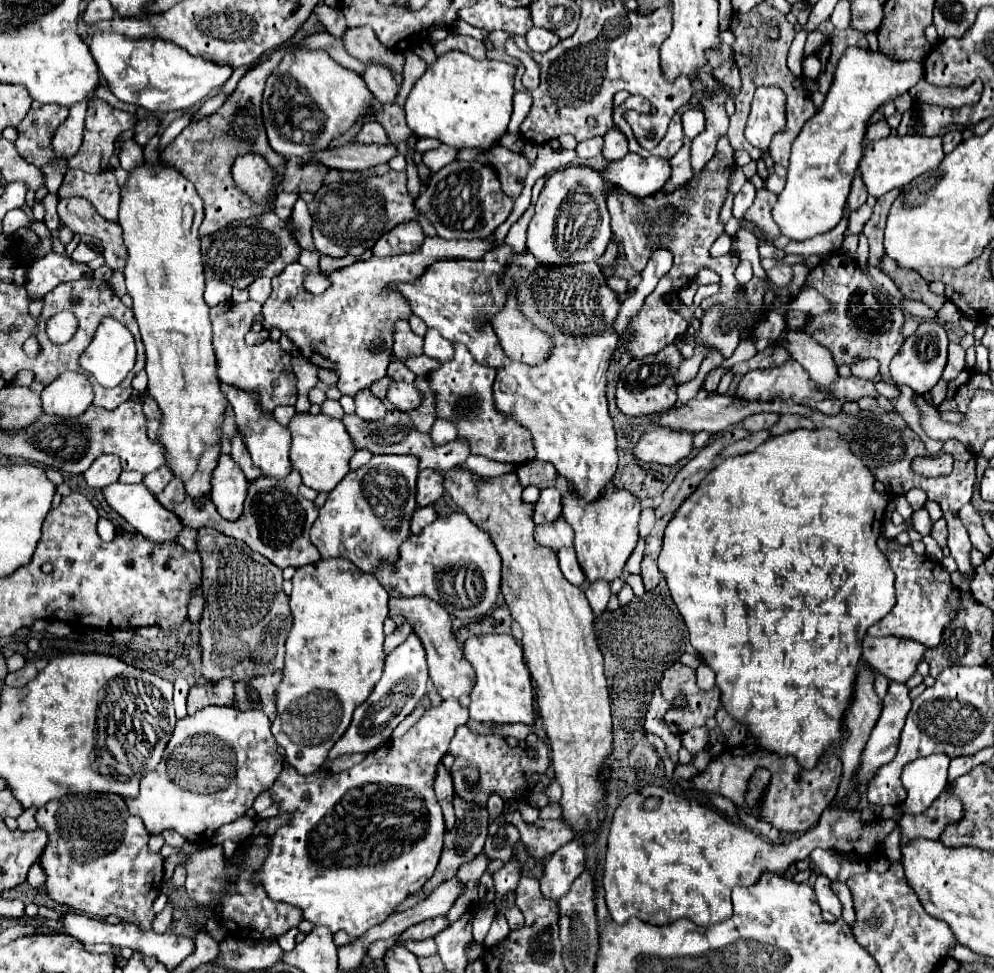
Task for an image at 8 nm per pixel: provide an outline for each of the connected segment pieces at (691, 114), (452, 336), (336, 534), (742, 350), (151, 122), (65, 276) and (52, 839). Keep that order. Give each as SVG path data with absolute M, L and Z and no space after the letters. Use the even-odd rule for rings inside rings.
M686 109L682 115L682 123L686 137L692 139L700 129L704 129L704 113L700 113L700 109Z
M500 245L488 251L480 261L440 261L432 265L428 273L420 277L420 281L400 283L392 287L398 289L410 301L412 313L418 315L428 327L438 329L440 335L450 341L464 343L480 365L496 369L496 381L492 387L496 411L516 419L522 427L532 433L536 459L552 463L558 475L564 475L568 483L578 489L580 497L584 497L586 501L596 499L602 489L610 483L618 463L616 435L606 401L606 371L620 341L614 329L614 321L620 311L620 299L618 293L608 287L600 265L596 261L540 265L536 257L526 249L522 253L514 253L510 245ZM510 291L516 293L524 317L528 317L540 331L544 331L552 339L552 353L540 365L512 361L504 353L494 333L492 317L500 313L500 309L504 309Z
M374 455L366 465L350 471L320 507L310 539L324 559L344 557L358 569L374 573L382 563L396 563L400 545L412 535L410 519L416 505L416 479L420 467L414 455Z
M742 339L742 341L738 343L736 351L732 353L732 357L722 362L720 367L729 369L732 365L740 363L740 361L744 361L744 359L750 359L752 355L756 355L756 347L754 347L752 339Z
M140 119L134 127L134 141L140 147L146 147L150 137L154 137L158 131L158 121L156 119Z
M48 253L46 257L34 261L26 269L26 291L30 301L40 301L46 293L66 281L88 277L88 267L72 261L70 257L62 257L56 253Z
M74 793L62 799L50 801L36 813L38 827L48 833L48 845L40 857L46 871L46 891L48 895L89 916L106 918L114 915L122 923L140 925L144 931L152 931L154 911L152 903L162 889L162 855L148 849L150 833L146 831L140 817L128 813L126 803L114 793Z

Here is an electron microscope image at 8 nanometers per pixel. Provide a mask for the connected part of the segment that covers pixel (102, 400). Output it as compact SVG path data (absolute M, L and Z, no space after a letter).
M132 373L130 377L126 377L114 389L104 389L100 385L94 385L94 405L104 407L104 409L116 409L120 403L124 403L126 399L130 399L130 395L132 395L132 379L134 377L136 377L136 373Z

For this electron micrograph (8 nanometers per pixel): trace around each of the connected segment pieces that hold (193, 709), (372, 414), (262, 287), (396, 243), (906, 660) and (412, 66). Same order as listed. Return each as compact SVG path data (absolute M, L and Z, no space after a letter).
M220 679L216 683L206 683L200 687L192 687L188 695L188 713L194 715L206 705L234 705L236 695L234 695L234 683L228 679Z
M362 389L360 393L356 393L354 401L356 401L356 415L366 421L382 419L386 413L386 405L376 395L372 395L370 389Z
M258 277L250 287L250 299L252 301L258 301L258 303L264 303L268 297L270 297L270 277Z
M404 221L384 233L372 247L372 253L376 257L386 257L386 255L400 255L400 253L412 253L416 251L424 241L424 233L418 225L418 221Z
M870 637L862 641L862 663L886 675L890 681L904 683L916 673L918 663L928 651L926 645L902 637Z
M406 51L404 53L404 59L406 59L406 63L404 63L404 85L402 85L402 89L400 89L400 93L398 93L398 97L396 97L396 103L402 107L404 105L404 97L408 95L408 89L416 83L416 79L424 73L424 69L426 69L426 61L422 61L416 53L412 53L412 51Z

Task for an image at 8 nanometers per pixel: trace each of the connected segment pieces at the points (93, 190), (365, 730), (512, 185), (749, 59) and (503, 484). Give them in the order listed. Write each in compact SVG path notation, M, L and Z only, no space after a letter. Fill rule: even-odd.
M72 169L64 175L64 183L58 189L58 197L84 197L108 221L118 219L120 187L112 171L90 175L80 169Z
M410 633L408 639L398 645L388 657L384 665L382 679L374 687L372 695L354 711L354 719L346 733L334 743L330 749L328 759L324 761L324 769L330 761L336 761L336 757L346 753L370 753L376 751L380 745L384 745L390 739L392 729L414 711L414 707L424 699L426 695L426 683L428 683L428 665L426 665L426 651L416 633Z
M502 145L494 147L486 155L480 155L478 161L490 163L498 171L498 177L500 177L500 183L502 183L502 191L506 195L510 195L512 199L516 199L522 193L524 179L526 179L528 171L532 169L532 163L524 155L512 153L506 147L502 147Z
M758 5L750 13L734 13L730 29L736 35L736 43L734 43L732 49L736 53L734 59L736 59L736 65L740 69L740 75L742 75L742 91L736 97L736 113L730 117L728 139L730 139L730 145L734 149L746 149L752 155L752 159L756 161L760 157L760 149L752 147L748 143L748 139L744 137L744 127L746 127L746 121L748 121L750 101L752 101L752 95L756 91L756 85L772 85L772 81L774 81L774 85L780 87L786 93L786 113L808 113L808 117L810 117L810 115L816 113L816 107L814 107L814 103L812 103L812 99L810 99L810 95L804 87L804 81L794 77L790 73L790 69L786 67L786 57L788 57L790 43L794 39L794 29L782 13L772 11L766 5ZM766 21L776 21L778 23L778 27L780 27L780 37L778 39L768 37L768 27L764 27Z
M464 467L440 473L444 491L478 527L488 529L502 557L502 595L522 629L526 665L532 673L540 719L548 733L556 779L562 787L562 817L578 835L584 833L586 821L592 821L592 829L584 837L588 845L594 841L594 829L604 819L604 791L598 773L612 751L610 699L602 653L592 629L592 609L584 591L562 577L556 553L534 539L534 507L522 501L524 487L516 473L480 477L478 481Z

